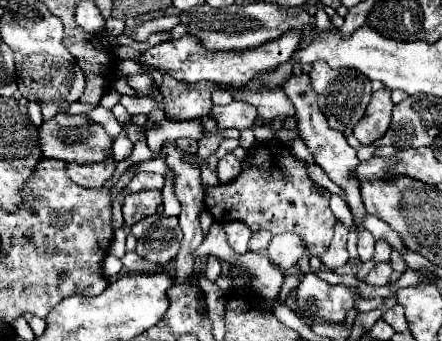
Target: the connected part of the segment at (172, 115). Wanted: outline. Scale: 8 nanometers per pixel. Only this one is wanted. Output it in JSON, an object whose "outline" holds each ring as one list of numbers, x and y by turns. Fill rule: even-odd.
{"outline":[[167,73,159,83,159,91,165,97,167,117,173,121,187,121,193,117,207,115,213,107,211,93,217,89,219,89,217,85,211,85,207,81,187,83,187,81,177,81]]}

